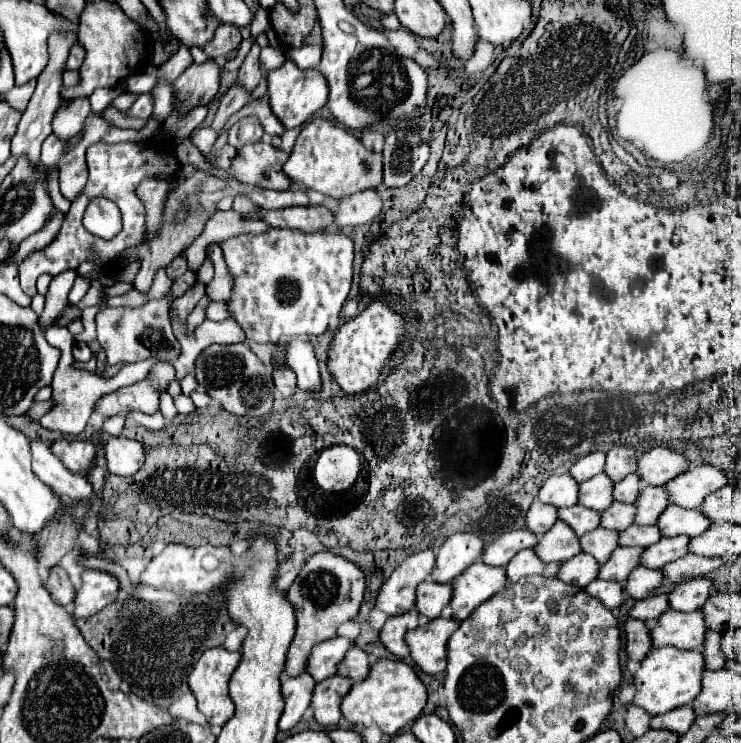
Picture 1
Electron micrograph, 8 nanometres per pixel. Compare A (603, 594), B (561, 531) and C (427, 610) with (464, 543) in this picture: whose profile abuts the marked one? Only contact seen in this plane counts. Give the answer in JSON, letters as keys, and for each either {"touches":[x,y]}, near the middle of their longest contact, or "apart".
{"A":"apart","B":"apart","C":{"touches":[439,582]}}

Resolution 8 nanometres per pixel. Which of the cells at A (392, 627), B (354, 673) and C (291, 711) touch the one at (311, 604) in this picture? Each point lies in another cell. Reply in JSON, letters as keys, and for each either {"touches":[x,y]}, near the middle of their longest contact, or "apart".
{"A":"apart","B":"apart","C":{"touches":[296,675]}}

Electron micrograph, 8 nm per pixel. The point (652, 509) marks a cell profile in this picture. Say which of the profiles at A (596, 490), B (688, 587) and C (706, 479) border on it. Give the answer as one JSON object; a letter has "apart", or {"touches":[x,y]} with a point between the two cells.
{"A":"apart","B":"apart","C":{"touches":[667,494]}}

